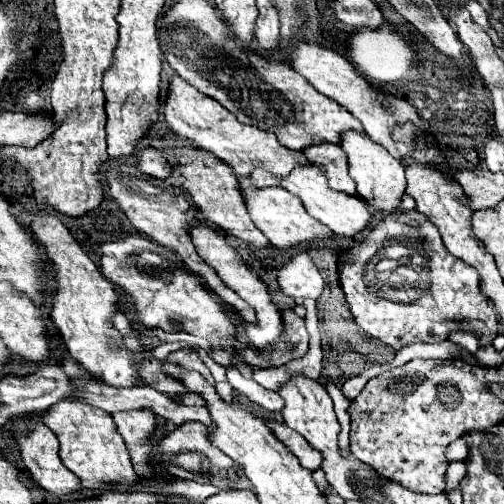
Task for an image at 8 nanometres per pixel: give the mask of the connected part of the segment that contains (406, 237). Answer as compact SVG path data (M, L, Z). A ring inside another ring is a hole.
M418 211L402 213L402 217L384 217L370 235L358 243L348 255L346 261L340 263L338 269L340 287L346 295L346 301L352 309L356 323L374 339L390 345L394 351L402 349L408 343L424 341L424 343L438 343L446 341L450 333L462 331L472 333L480 339L478 347L492 345L498 335L498 321L494 307L482 297L478 285L478 271L464 261L458 261L454 255L448 253L444 247L438 229L426 221ZM406 217L414 217L420 221L420 227L406 225Z

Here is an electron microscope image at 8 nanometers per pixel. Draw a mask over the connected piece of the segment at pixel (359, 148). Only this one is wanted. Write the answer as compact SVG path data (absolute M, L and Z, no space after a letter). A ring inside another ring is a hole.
M342 133L342 149L348 155L350 177L356 183L358 195L382 215L400 215L402 213L400 201L406 191L406 177L402 163L394 159L382 145L374 143L368 135L360 133Z

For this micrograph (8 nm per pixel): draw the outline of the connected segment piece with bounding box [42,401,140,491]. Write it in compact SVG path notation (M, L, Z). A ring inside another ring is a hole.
M60 401L42 415L42 421L54 431L56 439L60 441L62 463L82 479L82 485L86 489L122 485L124 491L130 491L140 483L126 453L126 445L122 445L122 437L114 433L114 421L110 413L86 403Z

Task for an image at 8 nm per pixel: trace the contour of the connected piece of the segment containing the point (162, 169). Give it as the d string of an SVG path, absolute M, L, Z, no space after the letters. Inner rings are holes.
M142 149L142 155L140 157L140 163L138 163L138 169L150 177L156 177L156 179L168 179L172 177L172 169L170 169L170 163L164 159L162 153L158 153L156 149Z

